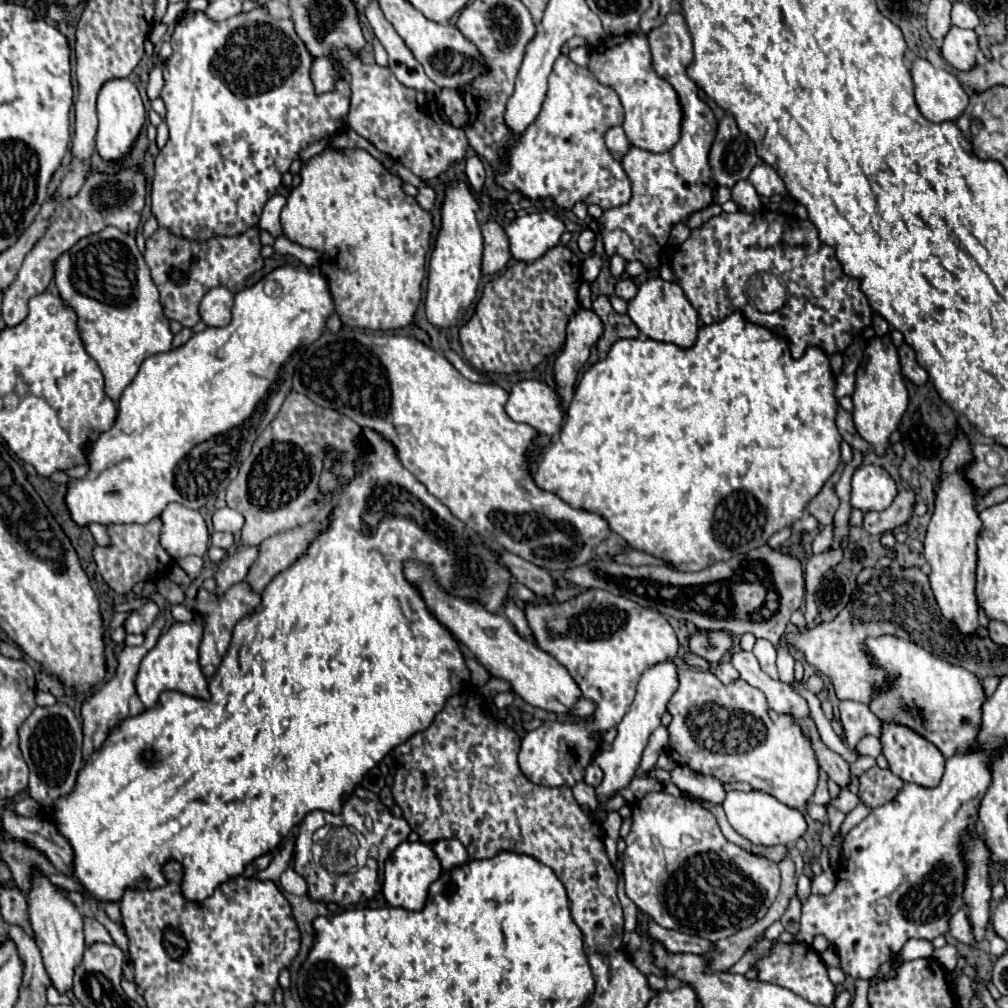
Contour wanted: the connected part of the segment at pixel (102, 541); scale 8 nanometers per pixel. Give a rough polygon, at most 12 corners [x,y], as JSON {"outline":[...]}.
{"outline":[[89,524],[89,532],[93,534],[99,546],[109,544],[105,526]]}

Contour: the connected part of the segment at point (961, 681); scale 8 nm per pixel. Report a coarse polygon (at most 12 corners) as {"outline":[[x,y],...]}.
{"outline":[[895,636],[867,638],[891,688],[869,704],[945,758],[975,748],[981,678]]}

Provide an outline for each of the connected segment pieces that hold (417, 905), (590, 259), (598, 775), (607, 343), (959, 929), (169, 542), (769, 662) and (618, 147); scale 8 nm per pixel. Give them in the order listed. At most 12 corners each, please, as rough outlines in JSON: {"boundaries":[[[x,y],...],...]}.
{"boundaries":[[[401,842],[385,860],[389,906],[421,910],[441,864],[429,844]],[[587,256],[581,265],[582,279],[593,282],[601,270],[599,256]],[[591,762],[585,768],[589,786],[599,786],[603,780],[601,768]],[[607,296],[593,300],[605,330],[597,342],[599,358],[621,338],[637,338],[639,328],[617,314]],[[961,908],[951,918],[951,934],[969,946],[975,946],[971,922]],[[169,504],[161,546],[175,558],[205,556],[199,510]],[[757,638],[753,654],[763,672],[777,680],[777,650]],[[621,126],[607,130],[605,144],[619,162],[629,150]]]}

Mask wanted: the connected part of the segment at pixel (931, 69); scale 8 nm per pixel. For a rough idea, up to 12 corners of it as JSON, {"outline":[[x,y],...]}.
{"outline":[[917,58],[915,100],[931,122],[955,122],[969,96],[957,78]]}

